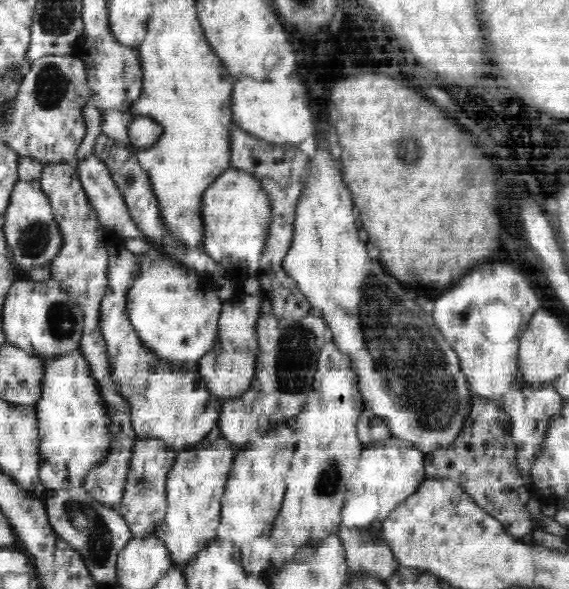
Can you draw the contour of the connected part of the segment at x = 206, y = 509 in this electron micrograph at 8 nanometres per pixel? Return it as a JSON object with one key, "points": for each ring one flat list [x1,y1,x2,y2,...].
{"points":[[202,440,196,446,178,453,175,466,166,478,167,511,154,534,164,541,173,562,188,563,217,538,217,528,221,522,221,498,235,458,234,448,230,448,226,442,216,440,206,444]]}

